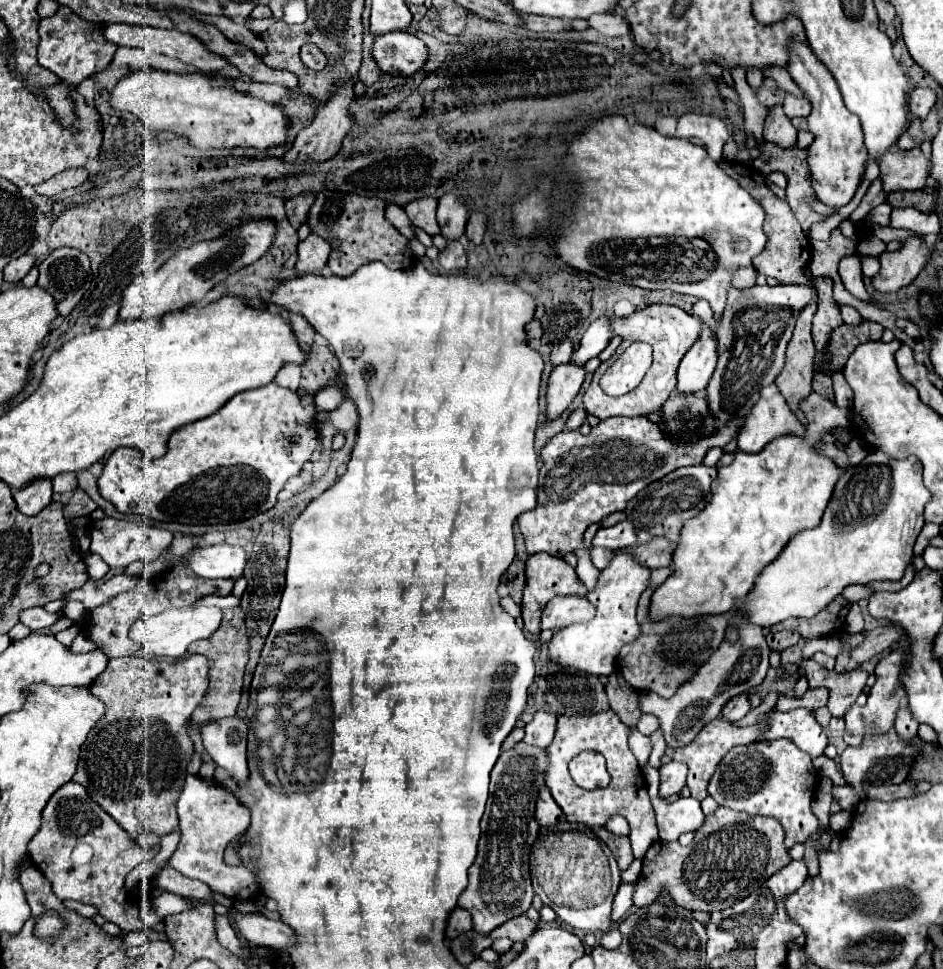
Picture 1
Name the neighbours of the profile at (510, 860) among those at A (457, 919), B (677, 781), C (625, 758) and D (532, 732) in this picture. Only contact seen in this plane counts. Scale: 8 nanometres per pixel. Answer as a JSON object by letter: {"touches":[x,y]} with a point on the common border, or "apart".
{"A":{"touches":[470,913]},"B":"apart","C":{"touches":[546,766]},"D":{"touches":[533,745]}}

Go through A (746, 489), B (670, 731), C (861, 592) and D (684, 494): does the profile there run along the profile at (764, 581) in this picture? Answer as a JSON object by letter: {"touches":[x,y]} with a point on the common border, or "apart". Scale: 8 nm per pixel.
{"A":{"touches":[791,539]},"B":{"touches":[749,620]},"C":{"touches":[853,584]},"D":"apart"}

